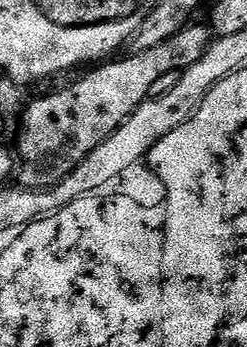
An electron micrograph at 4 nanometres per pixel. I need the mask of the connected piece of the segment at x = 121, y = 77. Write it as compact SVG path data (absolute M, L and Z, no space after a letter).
M189 24L187 26L184 26L182 28L182 32L178 32L174 36L170 36L170 40L166 44L158 44L158 48L146 48L146 52L144 54L133 53L131 55L132 58L117 57L115 60L105 61L103 64L97 65L95 68L89 69L87 72L84 72L84 73L89 72L89 74L82 75L81 78L77 80L77 82L72 82L69 84L69 86L64 86L61 88L61 90L54 91L53 94L44 94L41 96L41 98L34 99L33 102L30 103L29 106L25 108L24 119L22 119L20 122L20 150L18 149L18 182L19 182L19 178L20 178L19 185L21 187L23 187L23 189L25 189L25 190L31 190L33 192L39 192L41 190L50 190L50 189L52 189L53 186L57 186L57 184L59 184L59 182L61 182L62 180L66 180L67 178L69 178L71 176L71 174L73 172L75 172L77 170L77 168L79 168L80 165L86 161L86 159L88 159L88 155L93 154L94 151L97 150L97 148L107 140L107 138L109 138L110 136L114 136L114 132L122 125L122 123L124 123L124 121L126 121L130 117L131 114L136 113L136 110L137 110L137 108L139 108L139 106L144 105L144 103L147 102L149 98L151 98L150 88L152 88L153 85L155 83L157 83L159 79L162 78L162 76L165 76L165 74L168 72L174 72L175 70L180 70L180 71L189 70L191 66L193 66L194 64L198 64L198 60L202 60L202 56L206 56L206 52L209 50L209 48L211 48L212 43L214 41L214 35L213 35L211 29L209 29L209 27L207 25L204 25L204 26L196 26L196 25L197 24Z

